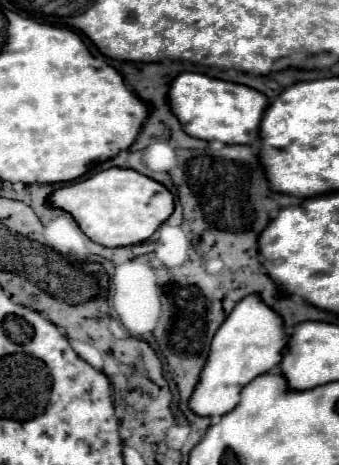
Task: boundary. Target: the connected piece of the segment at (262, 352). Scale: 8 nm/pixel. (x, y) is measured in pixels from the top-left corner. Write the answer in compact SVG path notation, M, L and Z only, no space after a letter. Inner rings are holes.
M259 296L243 298L211 340L207 362L187 400L191 412L197 416L223 416L231 412L231 408L239 402L239 392L243 386L279 366L279 356L283 356L283 340L287 340L283 332L283 318L267 308Z

